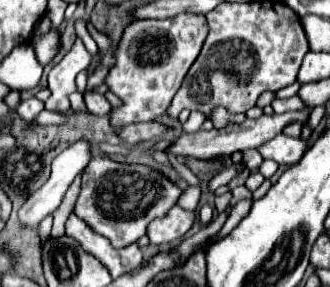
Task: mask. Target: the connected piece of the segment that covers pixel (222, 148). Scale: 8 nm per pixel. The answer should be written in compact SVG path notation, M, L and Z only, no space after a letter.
M303 107L303 111L287 111L287 115L261 115L259 119L245 119L243 123L233 123L233 125L227 125L223 129L211 129L211 131L205 131L205 129L199 129L195 133L183 133L175 143L171 143L165 153L173 153L173 155L185 155L185 157L197 157L197 159L209 159L209 157L215 157L215 155L231 155L235 153L237 149L259 149L263 143L267 143L269 139L273 139L275 135L279 135L283 131L285 125L293 123L293 121L301 121L305 123L309 113L313 111L313 107Z

